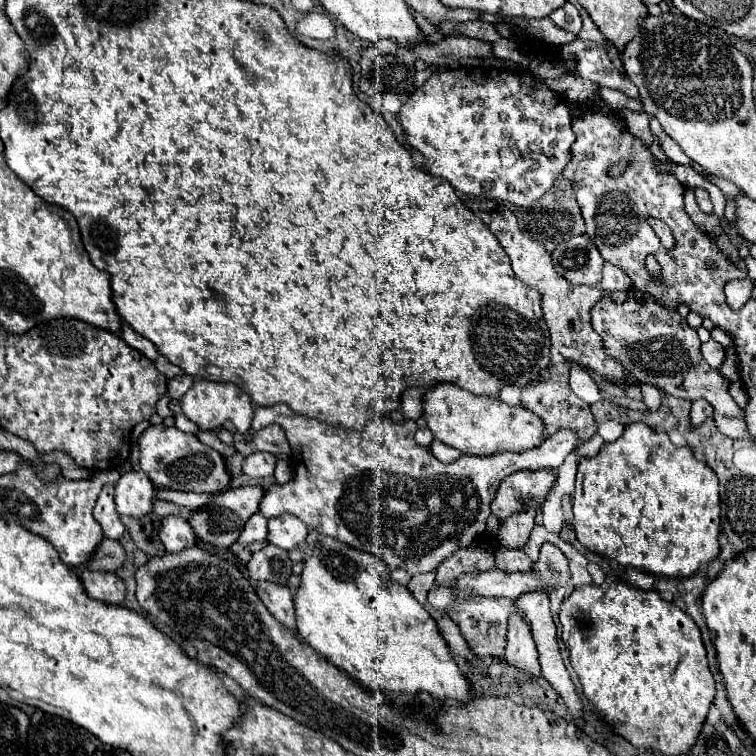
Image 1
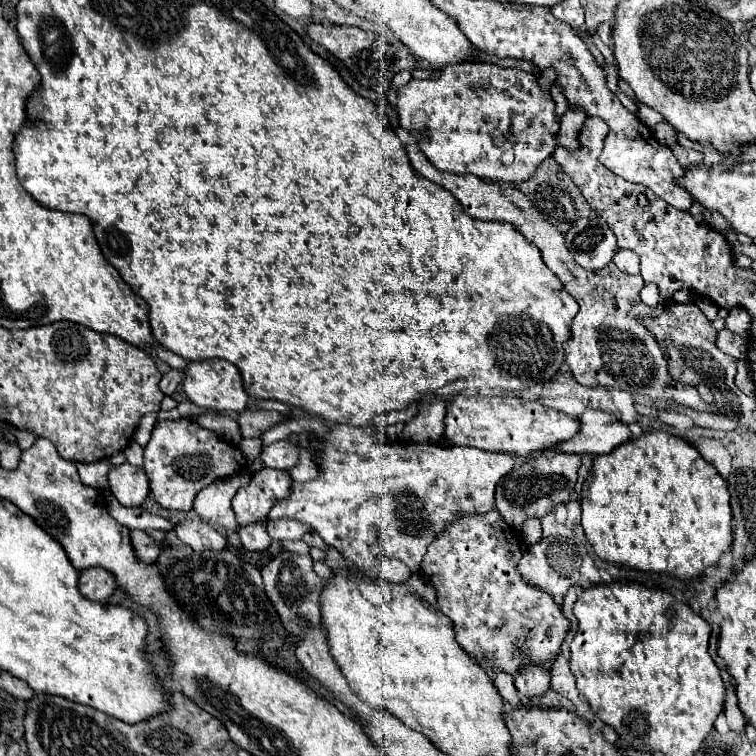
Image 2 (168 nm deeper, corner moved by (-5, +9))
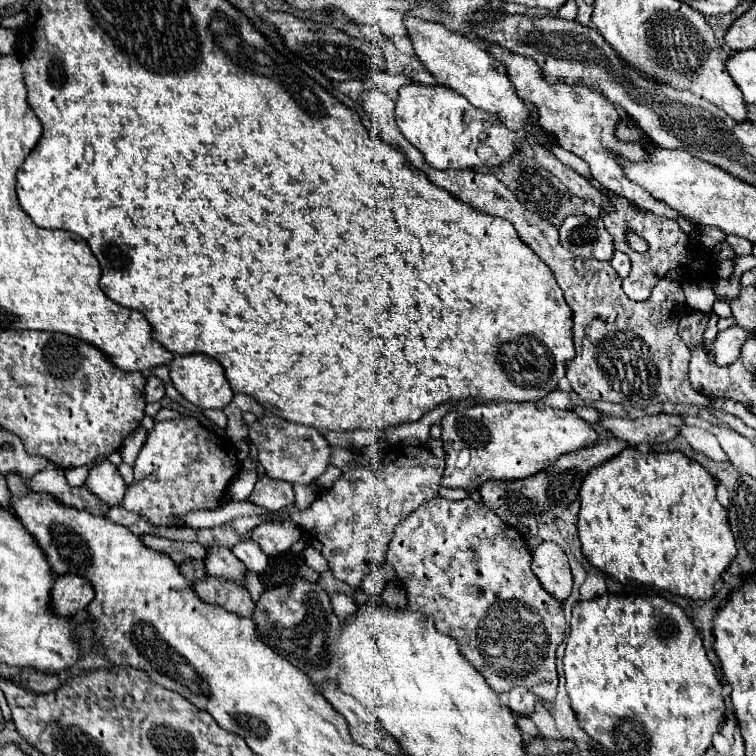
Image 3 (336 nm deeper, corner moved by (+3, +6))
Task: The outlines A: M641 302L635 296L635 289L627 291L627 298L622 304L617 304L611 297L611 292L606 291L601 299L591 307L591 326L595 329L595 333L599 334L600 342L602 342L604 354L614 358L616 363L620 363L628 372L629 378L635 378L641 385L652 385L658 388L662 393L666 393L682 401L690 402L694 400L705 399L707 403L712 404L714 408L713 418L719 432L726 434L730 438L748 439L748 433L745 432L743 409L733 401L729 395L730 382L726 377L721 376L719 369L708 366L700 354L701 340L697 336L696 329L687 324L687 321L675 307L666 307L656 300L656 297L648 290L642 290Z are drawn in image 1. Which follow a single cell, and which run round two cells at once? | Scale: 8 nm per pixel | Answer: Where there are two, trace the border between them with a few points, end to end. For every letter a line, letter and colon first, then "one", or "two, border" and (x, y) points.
A: one

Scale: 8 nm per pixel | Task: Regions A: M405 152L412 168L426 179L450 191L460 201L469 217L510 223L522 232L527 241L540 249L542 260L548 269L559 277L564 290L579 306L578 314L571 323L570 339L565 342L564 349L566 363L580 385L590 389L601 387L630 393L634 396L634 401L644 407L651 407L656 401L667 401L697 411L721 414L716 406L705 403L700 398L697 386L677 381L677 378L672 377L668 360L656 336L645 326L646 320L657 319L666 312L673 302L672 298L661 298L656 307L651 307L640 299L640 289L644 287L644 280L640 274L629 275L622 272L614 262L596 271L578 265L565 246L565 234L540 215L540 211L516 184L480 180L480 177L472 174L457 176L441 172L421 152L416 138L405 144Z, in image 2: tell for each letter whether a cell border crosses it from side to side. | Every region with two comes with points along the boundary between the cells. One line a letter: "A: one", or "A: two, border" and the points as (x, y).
A: one

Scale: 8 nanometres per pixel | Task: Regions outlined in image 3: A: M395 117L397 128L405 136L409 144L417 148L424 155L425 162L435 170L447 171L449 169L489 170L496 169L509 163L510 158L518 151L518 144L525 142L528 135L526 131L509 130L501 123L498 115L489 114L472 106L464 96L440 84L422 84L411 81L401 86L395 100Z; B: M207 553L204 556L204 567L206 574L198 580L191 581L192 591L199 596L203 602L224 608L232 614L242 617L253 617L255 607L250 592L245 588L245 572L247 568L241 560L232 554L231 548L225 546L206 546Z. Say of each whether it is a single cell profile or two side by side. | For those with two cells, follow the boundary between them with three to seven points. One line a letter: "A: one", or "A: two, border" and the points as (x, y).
A: one
B: two, border (206, 573), (232, 579), (244, 585)

